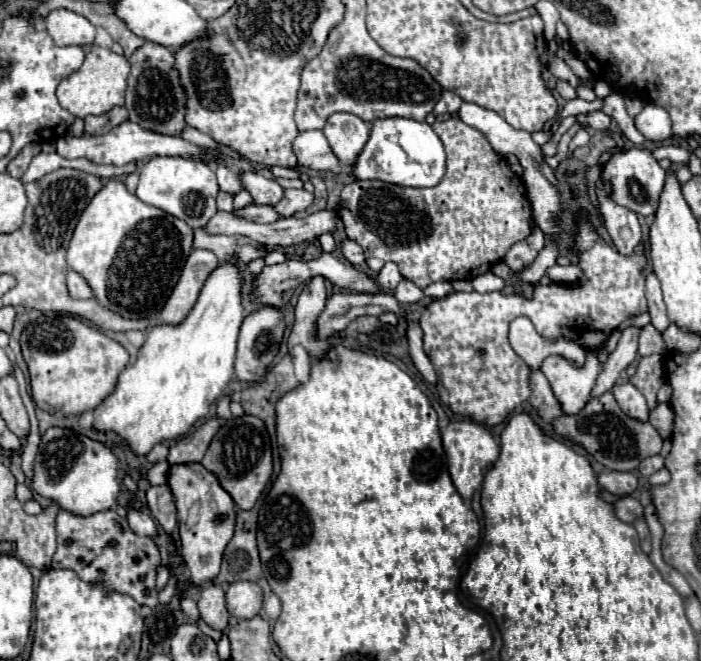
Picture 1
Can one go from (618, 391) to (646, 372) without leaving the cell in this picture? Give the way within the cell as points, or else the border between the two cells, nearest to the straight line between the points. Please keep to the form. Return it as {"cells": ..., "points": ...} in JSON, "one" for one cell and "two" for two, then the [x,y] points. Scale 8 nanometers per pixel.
{"cells":"two","points":[[627,379],[643,393],[651,411]]}

